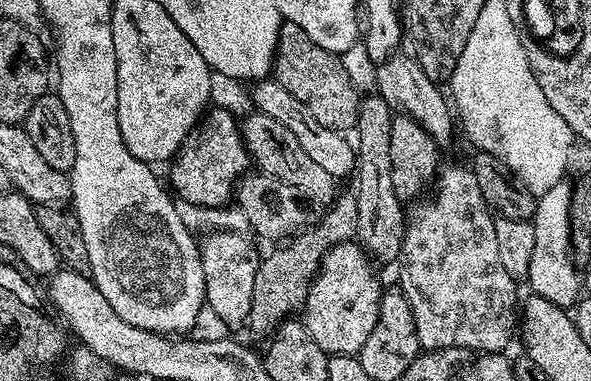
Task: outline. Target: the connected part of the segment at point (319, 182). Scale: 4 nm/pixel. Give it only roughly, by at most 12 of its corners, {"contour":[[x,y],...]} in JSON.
{"contour":[[255,110],[239,121],[251,163],[331,205],[337,177],[298,146],[298,138]]}

